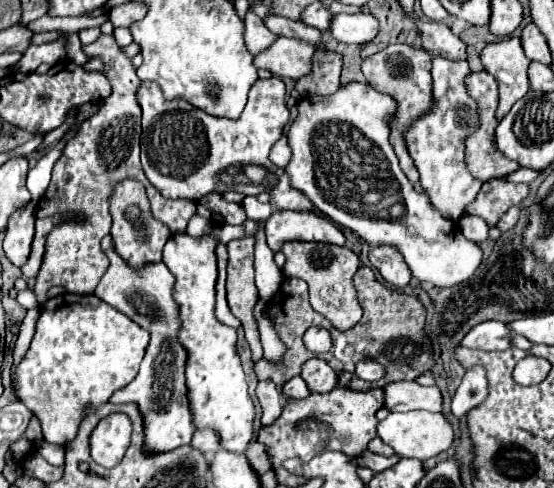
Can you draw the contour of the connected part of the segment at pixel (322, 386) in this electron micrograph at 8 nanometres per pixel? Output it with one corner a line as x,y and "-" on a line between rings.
321,358
307,360
301,368
301,378
307,382
311,392
329,392
339,384
335,370

